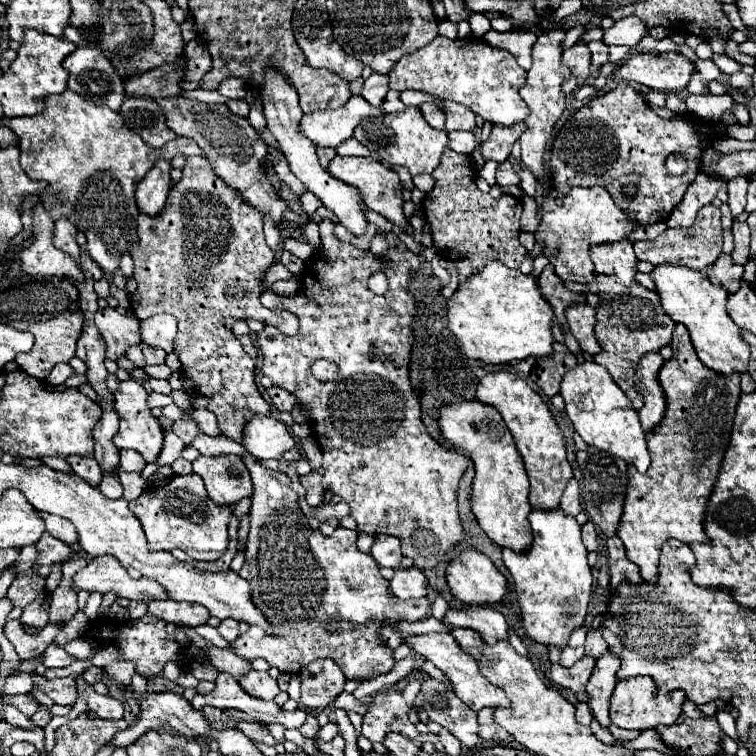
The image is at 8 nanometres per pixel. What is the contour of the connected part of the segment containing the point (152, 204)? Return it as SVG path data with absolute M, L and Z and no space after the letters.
M158 161L152 171L136 185L138 213L156 217L166 203L170 191L170 161Z

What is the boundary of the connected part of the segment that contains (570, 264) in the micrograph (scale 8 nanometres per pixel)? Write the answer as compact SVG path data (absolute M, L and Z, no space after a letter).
M572 187L568 195L558 193L556 189L548 189L544 193L542 203L542 219L534 233L536 243L542 247L542 255L554 267L554 273L562 281L578 281L578 283L592 283L592 259L588 257L588 249L592 243L614 243L626 239L634 229L636 223L628 221L620 209L616 209L610 193L604 187Z

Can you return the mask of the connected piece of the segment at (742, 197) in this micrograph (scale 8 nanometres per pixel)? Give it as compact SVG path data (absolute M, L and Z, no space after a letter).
M740 175L728 181L728 205L732 209L732 215L738 217L744 211L746 205L746 191L748 191L748 177Z

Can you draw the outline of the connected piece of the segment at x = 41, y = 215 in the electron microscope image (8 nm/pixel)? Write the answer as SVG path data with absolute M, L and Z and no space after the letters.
M36 205L34 209L34 235L30 241L18 251L22 261L22 271L28 275L56 275L80 281L84 279L82 271L76 267L74 259L64 251L58 251L52 243L54 221L44 209L44 205Z

